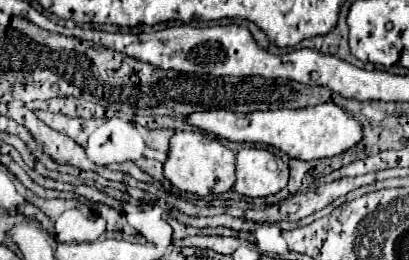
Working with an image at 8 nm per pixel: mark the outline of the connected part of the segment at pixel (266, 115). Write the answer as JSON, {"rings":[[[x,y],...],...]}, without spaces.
{"rings":[[[318,104],[302,110],[268,110],[268,112],[252,112],[252,114],[234,114],[226,110],[210,110],[210,112],[192,112],[184,116],[184,122],[212,132],[218,138],[230,142],[256,142],[268,144],[290,158],[298,160],[316,160],[316,158],[330,158],[342,154],[344,150],[356,146],[362,138],[362,126],[356,118],[336,104]]]}

